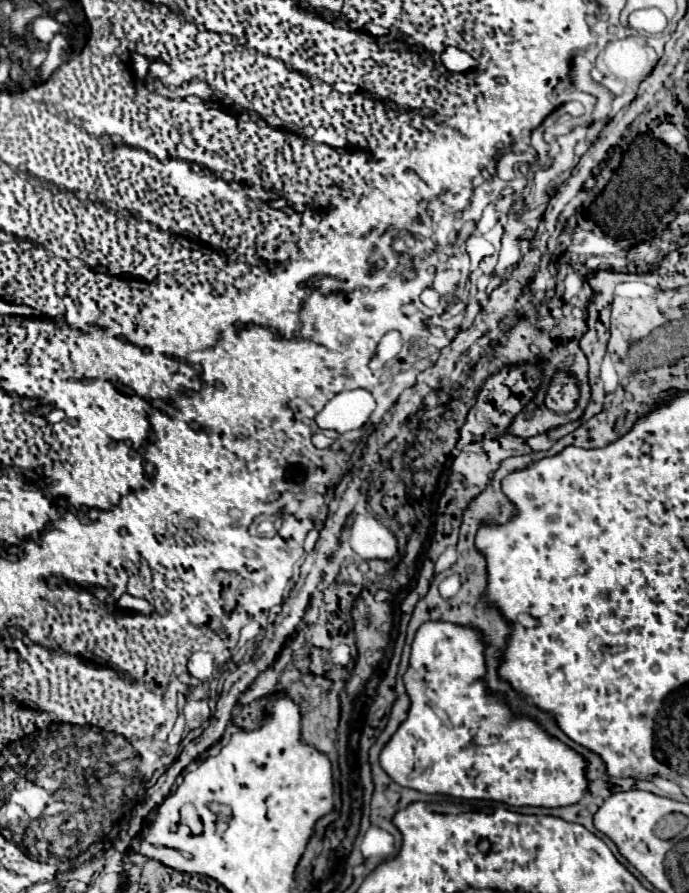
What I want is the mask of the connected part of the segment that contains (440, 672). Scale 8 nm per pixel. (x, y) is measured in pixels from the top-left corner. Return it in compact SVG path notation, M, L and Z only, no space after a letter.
M422 624L420 630L414 636L412 642L412 652L410 652L410 666L406 670L406 674L402 676L406 692L410 696L410 710L408 710L408 718L402 722L402 726L398 728L398 732L392 736L392 740L384 746L382 754L380 754L380 764L384 768L384 772L400 786L404 788L412 788L424 794L446 794L446 796L456 796L456 798L480 798L480 800L496 800L496 802L504 802L508 806L546 806L546 808L554 808L554 806L568 806L568 804L576 804L584 798L584 794L588 792L586 786L586 776L584 776L584 760L572 752L568 746L564 746L562 742L558 742L556 738L548 736L536 722L528 720L528 718L512 718L512 712L508 710L506 704L498 702L496 696L486 698L484 694L484 656L482 656L482 644L478 642L476 634L452 624Z

